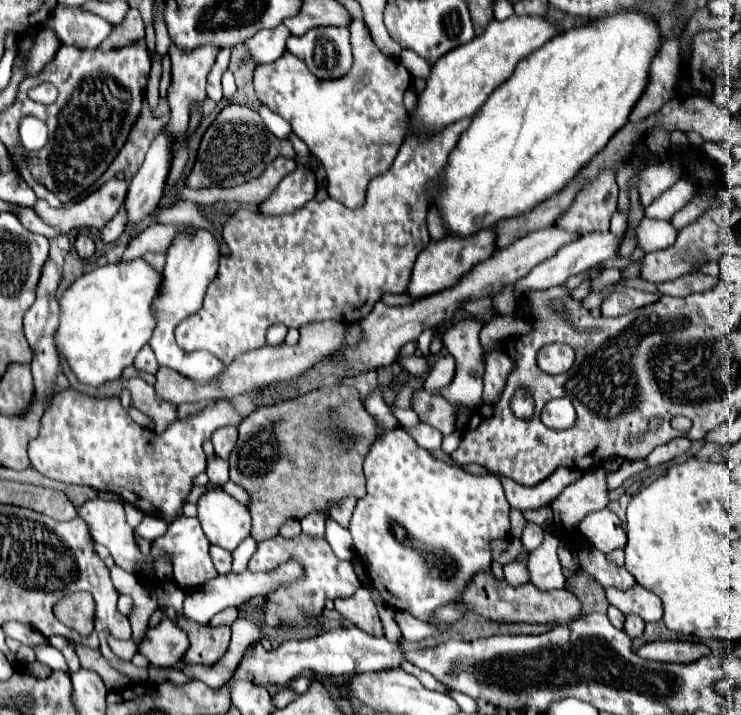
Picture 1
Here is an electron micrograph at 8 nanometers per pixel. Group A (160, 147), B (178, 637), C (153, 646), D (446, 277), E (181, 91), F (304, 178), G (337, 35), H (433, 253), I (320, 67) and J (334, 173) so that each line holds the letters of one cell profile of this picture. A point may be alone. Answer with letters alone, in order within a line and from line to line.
A
B C
D H
E
F
G I
J

